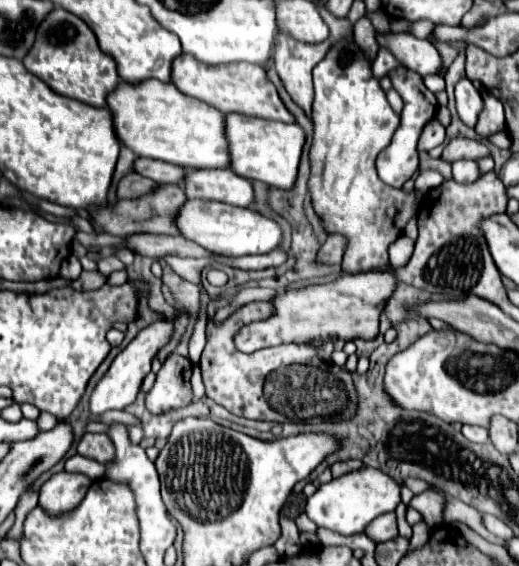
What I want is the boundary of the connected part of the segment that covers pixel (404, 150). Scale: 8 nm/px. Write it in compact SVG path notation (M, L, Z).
M404 66L390 72L390 78L392 78L394 88L398 90L398 94L404 100L404 110L402 110L402 122L400 122L390 146L378 154L376 170L378 170L378 176L384 184L388 184L392 188L402 188L402 184L418 170L416 142L418 142L418 136L420 136L424 124L436 116L436 96L424 86L420 74L414 74L412 70L406 70Z

